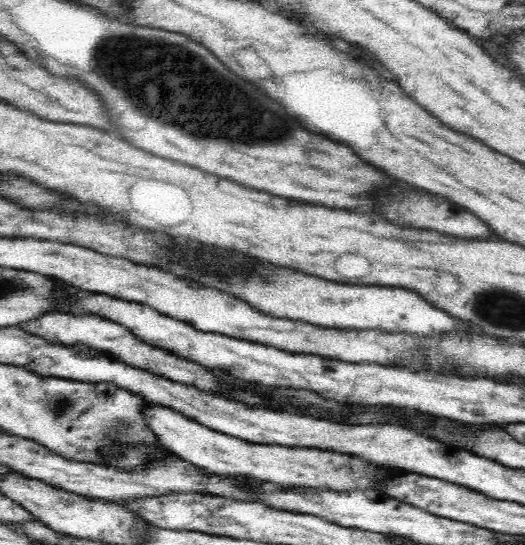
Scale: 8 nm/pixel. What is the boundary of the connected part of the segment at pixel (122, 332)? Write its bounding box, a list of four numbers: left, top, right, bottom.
[17,311,297,414]

